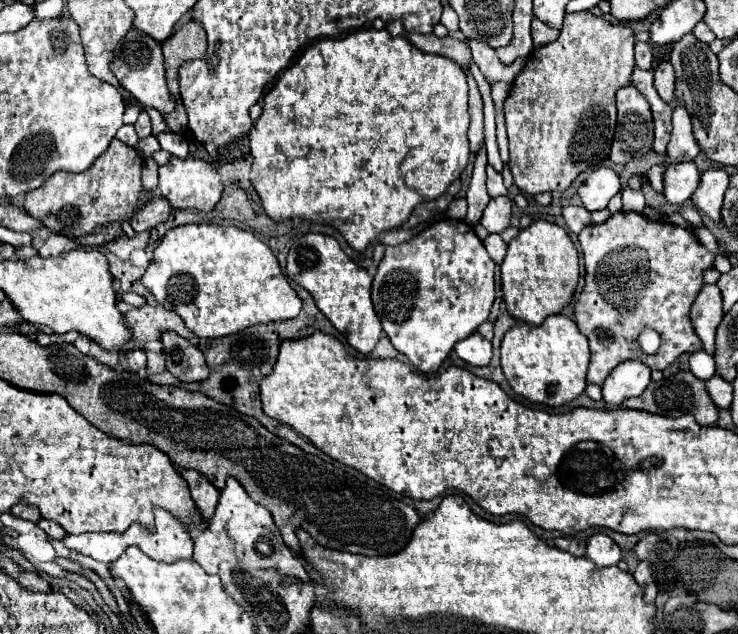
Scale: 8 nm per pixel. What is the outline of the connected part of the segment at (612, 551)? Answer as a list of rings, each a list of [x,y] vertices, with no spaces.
[[[596,533],[588,539],[586,547],[586,557],[592,559],[598,567],[610,567],[620,561],[620,547],[606,535],[606,533]]]

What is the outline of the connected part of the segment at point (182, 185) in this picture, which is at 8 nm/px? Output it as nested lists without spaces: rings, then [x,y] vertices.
[[[170,157],[170,161],[160,167],[158,193],[162,197],[166,197],[174,209],[192,209],[192,211],[206,211],[208,213],[220,201],[222,181],[220,181],[218,173],[204,159]]]

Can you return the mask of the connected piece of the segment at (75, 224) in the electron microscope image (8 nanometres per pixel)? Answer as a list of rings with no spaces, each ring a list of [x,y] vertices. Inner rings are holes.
[[[114,139],[106,153],[102,153],[84,173],[58,171],[42,187],[26,193],[24,209],[42,221],[42,225],[46,225],[50,231],[68,235],[72,239],[94,233],[98,227],[114,221],[130,221],[136,215],[138,195],[142,191],[140,167],[142,159],[138,151]]]

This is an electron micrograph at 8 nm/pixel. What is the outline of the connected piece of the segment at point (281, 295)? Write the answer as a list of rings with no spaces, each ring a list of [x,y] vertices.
[[[180,225],[168,229],[160,245],[154,249],[154,257],[142,277],[142,285],[156,297],[156,301],[182,317],[186,327],[198,337],[224,337],[236,331],[242,331],[252,325],[272,323],[282,319],[292,319],[302,309],[302,299],[290,287],[288,279],[282,275],[278,259],[254,233],[238,227],[220,227],[220,225]]]

